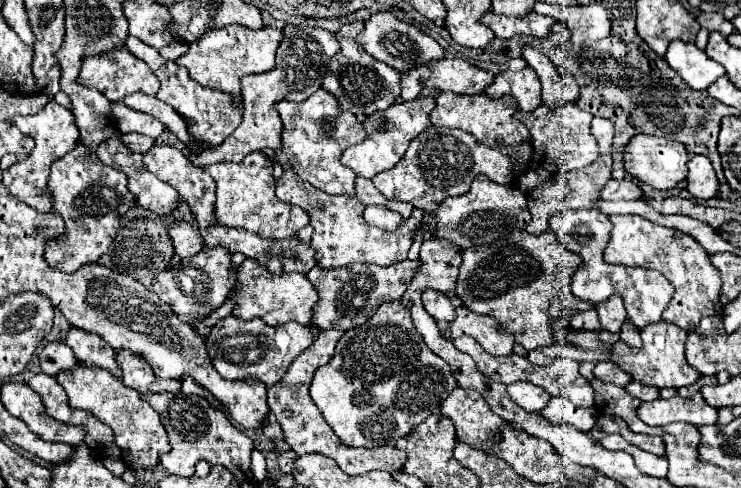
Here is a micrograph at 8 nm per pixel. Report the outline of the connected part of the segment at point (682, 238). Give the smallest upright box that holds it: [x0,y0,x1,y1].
[603,215,723,333]

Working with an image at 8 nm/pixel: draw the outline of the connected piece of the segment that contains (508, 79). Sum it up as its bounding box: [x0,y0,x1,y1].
[485,67,541,111]

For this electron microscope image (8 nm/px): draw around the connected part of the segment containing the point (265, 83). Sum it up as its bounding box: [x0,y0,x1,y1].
[191,25,339,167]

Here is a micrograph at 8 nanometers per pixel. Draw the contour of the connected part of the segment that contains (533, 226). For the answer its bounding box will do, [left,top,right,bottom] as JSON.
[525,117,613,235]

